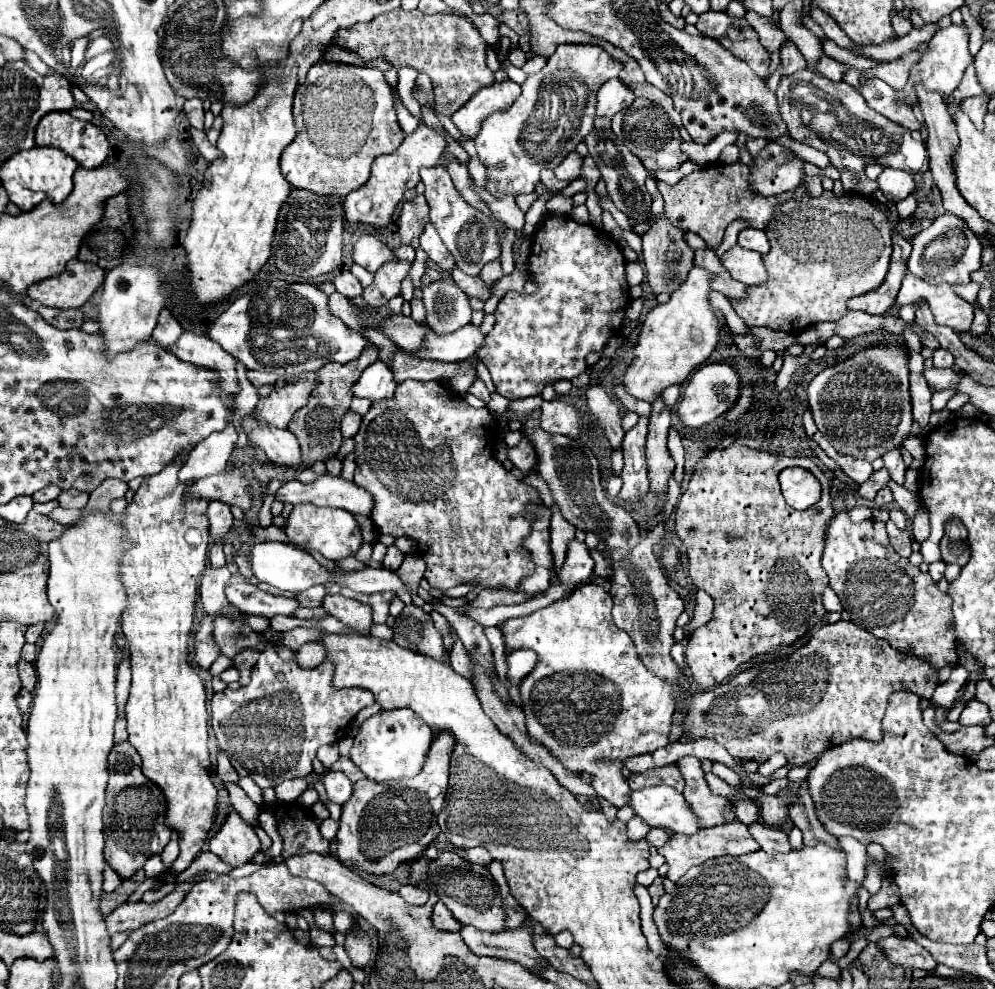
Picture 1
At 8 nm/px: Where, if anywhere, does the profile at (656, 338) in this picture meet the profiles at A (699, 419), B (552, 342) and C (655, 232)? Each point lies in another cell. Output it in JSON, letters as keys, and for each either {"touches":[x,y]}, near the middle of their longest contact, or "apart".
{"A":{"touches":[695,369]},"B":"apart","C":{"touches":[684,280]}}

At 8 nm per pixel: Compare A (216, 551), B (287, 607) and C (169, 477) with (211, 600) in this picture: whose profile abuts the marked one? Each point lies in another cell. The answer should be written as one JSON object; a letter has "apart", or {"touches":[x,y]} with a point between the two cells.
{"A":{"touches":[215,567]},"B":{"touches":[227,594]},"C":{"touches":[199,581]}}

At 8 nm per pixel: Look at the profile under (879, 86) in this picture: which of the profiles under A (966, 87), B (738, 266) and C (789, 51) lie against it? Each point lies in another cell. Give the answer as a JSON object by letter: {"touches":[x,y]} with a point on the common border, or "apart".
{"A":"apart","B":"apart","C":"apart"}

